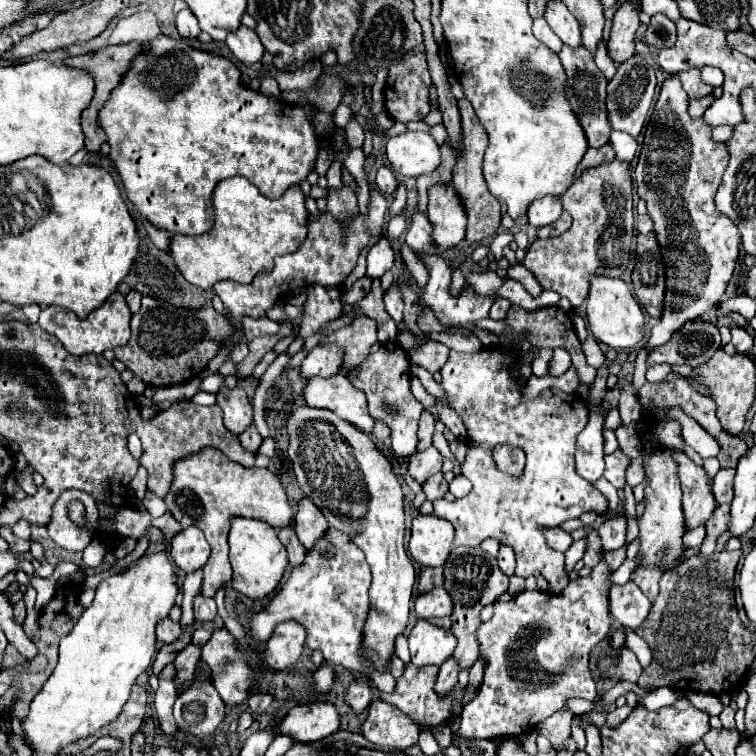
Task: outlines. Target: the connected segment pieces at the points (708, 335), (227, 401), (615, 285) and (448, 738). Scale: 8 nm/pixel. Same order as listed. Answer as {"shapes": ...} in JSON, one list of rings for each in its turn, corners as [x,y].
{"shapes":[[[[692,320],[692,328],[680,328],[666,344],[648,356],[648,364],[688,364],[700,366],[720,348],[716,324]]],[[[222,388],[218,394],[218,406],[224,410],[224,426],[232,434],[242,434],[252,424],[252,406],[242,388]]],[[[594,276],[586,300],[586,312],[588,312],[588,324],[592,336],[610,346],[612,350],[628,350],[634,348],[644,336],[646,336],[646,324],[644,324],[644,312],[630,292],[630,286],[622,282],[620,278],[604,278]]],[[[446,724],[442,728],[430,728],[430,732],[434,734],[440,750],[446,750],[452,744],[452,730]]]]}

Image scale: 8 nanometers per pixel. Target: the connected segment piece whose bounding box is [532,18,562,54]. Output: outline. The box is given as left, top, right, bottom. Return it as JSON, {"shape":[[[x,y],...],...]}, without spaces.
{"shape":[[[538,18],[538,20],[534,20],[534,36],[542,42],[542,44],[546,44],[552,52],[560,52],[560,48],[562,48],[562,40],[552,32],[552,28],[546,24],[546,20],[544,18]]]}

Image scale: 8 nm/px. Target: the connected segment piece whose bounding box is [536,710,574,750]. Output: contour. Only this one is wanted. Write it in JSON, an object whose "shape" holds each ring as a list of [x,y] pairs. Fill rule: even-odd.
{"shape":[[[570,710],[556,712],[552,718],[548,718],[542,724],[538,724],[536,732],[542,734],[542,736],[546,736],[556,750],[562,750],[562,748],[566,748],[566,742],[570,740],[572,718],[574,718],[574,714]]]}

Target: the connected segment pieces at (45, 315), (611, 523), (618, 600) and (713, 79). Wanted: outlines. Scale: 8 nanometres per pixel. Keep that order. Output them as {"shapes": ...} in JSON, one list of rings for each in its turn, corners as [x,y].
{"shapes":[[[[114,292],[112,296],[106,298],[106,302],[100,308],[92,310],[88,314],[88,318],[84,318],[84,320],[80,320],[74,312],[62,308],[62,306],[48,306],[40,312],[38,324],[46,332],[56,336],[70,354],[82,356],[82,354],[102,354],[104,350],[114,350],[118,346],[124,346],[130,338],[130,318],[132,318],[132,312],[130,312],[124,296],[120,292]]],[[[620,516],[616,520],[606,520],[600,528],[598,534],[602,538],[602,550],[618,550],[624,546],[626,538],[626,516]]],[[[634,582],[610,588],[610,614],[622,626],[630,630],[638,628],[650,612],[650,600]]],[[[704,66],[700,70],[700,78],[702,78],[704,84],[710,84],[710,86],[720,86],[724,82],[724,74],[718,68],[712,68],[712,66]]]]}

